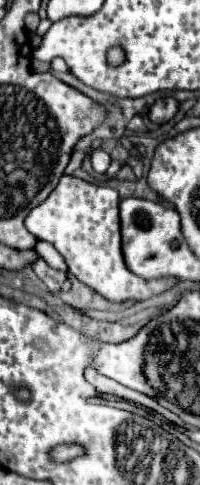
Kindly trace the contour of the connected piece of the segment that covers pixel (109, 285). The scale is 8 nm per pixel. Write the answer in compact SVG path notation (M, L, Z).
M64 174L60 178L58 186L52 190L52 194L42 204L38 204L36 208L30 210L24 226L28 228L28 232L32 236L36 236L36 240L50 242L66 258L70 274L74 274L82 284L90 286L94 292L102 294L106 300L116 302L116 304L122 304L122 302L128 302L128 300L132 300L132 302L148 300L152 296L158 296L158 294L174 288L178 284L178 280L176 278L144 280L144 278L128 272L128 266L124 264L124 256L122 256L119 202L118 192L110 186L96 186L96 184L90 184L90 182L80 180L76 176Z

